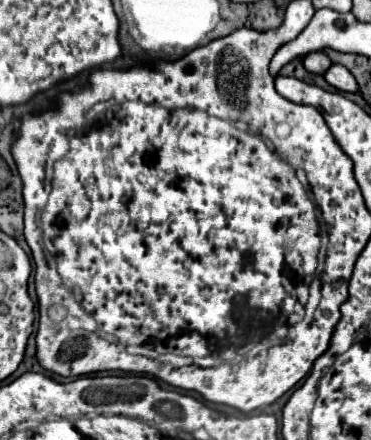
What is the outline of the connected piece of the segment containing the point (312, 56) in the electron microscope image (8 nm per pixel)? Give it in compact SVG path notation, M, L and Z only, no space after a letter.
M313 51L313 53L309 53L309 55L303 57L303 63L305 63L305 69L307 69L307 71L323 75L323 73L329 69L331 59L329 59L323 51Z

